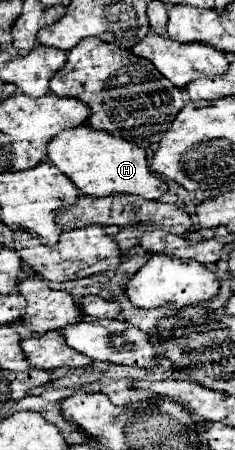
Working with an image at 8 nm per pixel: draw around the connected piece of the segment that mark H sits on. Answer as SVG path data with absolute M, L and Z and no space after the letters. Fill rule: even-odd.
M87 125L67 129L55 139L51 139L47 151L49 151L49 161L57 165L57 169L65 173L77 185L77 189L83 191L83 195L109 197L117 193L129 193L157 201L161 199L161 195L167 193L165 181L161 181L157 175L149 171L145 149L121 137L113 137L105 131L95 131Z

